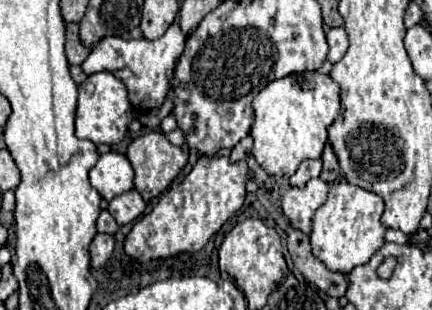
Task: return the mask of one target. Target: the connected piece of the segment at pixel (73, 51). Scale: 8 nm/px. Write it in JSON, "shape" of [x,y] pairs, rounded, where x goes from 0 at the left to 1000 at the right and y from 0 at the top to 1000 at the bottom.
{"shape":[[[153,74],[153,184],[162,210],[190,210],[194,190],[208,177],[208,158],[194,152],[181,126],[181,81]]]}

